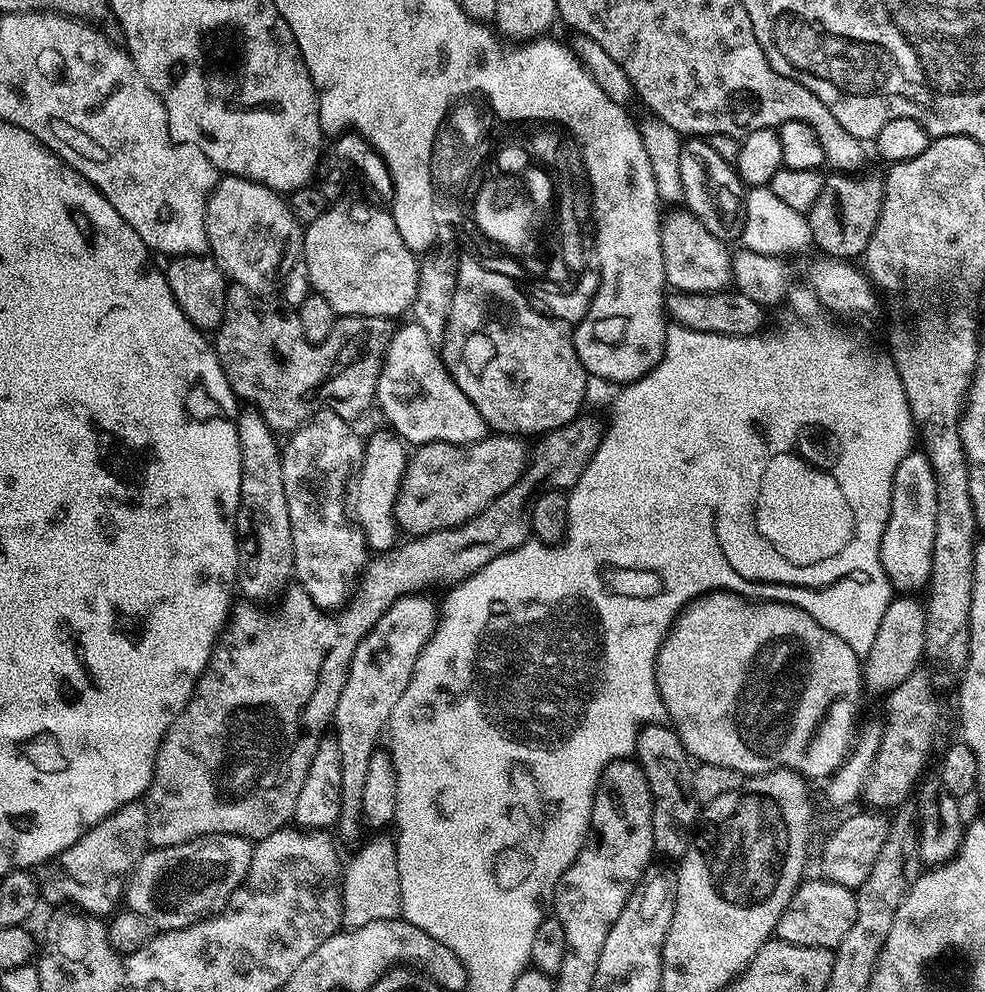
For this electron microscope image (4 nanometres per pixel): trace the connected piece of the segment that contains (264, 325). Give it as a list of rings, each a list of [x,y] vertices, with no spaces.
[[[229,283],[228,293],[226,294],[224,320],[220,323],[220,327],[215,329],[214,347],[216,349],[216,357],[220,359],[220,365],[224,367],[224,372],[228,376],[228,382],[232,385],[233,392],[236,393],[237,397],[244,399],[245,396],[246,399],[253,400],[253,402],[256,403],[253,405],[263,414],[264,420],[273,428],[273,431],[276,432],[282,432],[282,430],[292,432],[299,428],[300,425],[315,412],[315,405],[312,405],[312,403],[316,403],[316,406],[323,406],[327,411],[338,413],[338,415],[346,421],[356,421],[355,419],[362,415],[368,407],[373,407],[376,399],[376,383],[378,382],[380,371],[384,365],[384,355],[388,349],[388,343],[392,340],[392,333],[394,331],[393,321],[386,316],[340,316],[336,321],[334,330],[330,334],[330,338],[326,338],[321,344],[312,344],[309,340],[304,339],[304,335],[302,334],[302,322],[296,320],[295,311],[285,311],[283,307],[280,308],[275,308],[275,306],[268,301],[268,298],[265,298],[263,295],[247,292],[241,284]]]

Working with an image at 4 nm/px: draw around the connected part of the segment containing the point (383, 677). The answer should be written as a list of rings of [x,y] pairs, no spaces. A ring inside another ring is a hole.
[[[420,594],[403,596],[392,603],[382,618],[378,618],[366,638],[362,638],[358,650],[354,650],[348,677],[338,698],[334,717],[334,735],[338,750],[342,750],[342,806],[338,829],[348,840],[356,840],[360,836],[364,814],[362,790],[366,787],[370,758],[378,751],[376,739],[380,732],[382,736],[382,730],[387,729],[390,714],[394,706],[398,706],[398,698],[402,698],[406,686],[410,686],[418,654],[431,636],[438,619],[437,605],[424,599],[428,598]]]

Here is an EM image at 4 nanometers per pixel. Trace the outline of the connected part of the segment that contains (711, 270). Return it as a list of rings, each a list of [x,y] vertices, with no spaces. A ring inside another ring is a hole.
[[[680,206],[677,212],[665,211],[663,213],[660,222],[660,237],[662,238],[664,279],[675,291],[723,292],[729,287],[732,278],[732,261],[730,259],[729,245],[723,240],[714,238],[714,234],[710,234],[710,230],[706,230],[706,226],[702,226],[702,222],[698,222],[696,215],[688,211],[687,207]]]

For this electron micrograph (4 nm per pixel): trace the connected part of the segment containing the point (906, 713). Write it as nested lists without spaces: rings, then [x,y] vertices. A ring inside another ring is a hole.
[[[921,674],[905,678],[895,689],[887,693],[884,704],[881,742],[877,748],[872,768],[864,778],[862,800],[872,810],[889,808],[895,810],[909,799],[916,779],[924,772],[928,760],[928,750],[932,746],[932,735],[936,732],[936,702],[932,698],[932,688]]]

